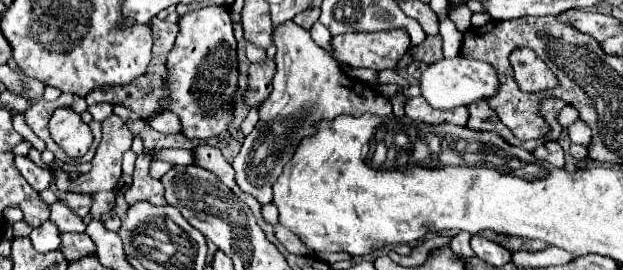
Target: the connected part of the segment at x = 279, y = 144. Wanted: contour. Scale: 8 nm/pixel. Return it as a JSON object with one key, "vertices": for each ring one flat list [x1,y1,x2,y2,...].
{"vertices":[[288,20,284,24,278,24,274,30,274,44,276,44,276,76,272,80,274,88,272,88,268,100,260,106,260,122,244,138,242,150,232,162,232,166,236,170,236,184,246,194,252,194,260,204,272,202,272,184,282,174,284,164,296,152,300,140,314,132,314,128,312,128,314,122,318,122,318,120,330,122,340,114,348,114,348,116,362,116,366,112,376,114,376,116,390,116,392,114,390,100,382,98,372,86,368,86,364,82,354,82,352,78,348,78,344,74,344,70,340,68,340,64,310,38,308,30,304,30,296,22]]}

